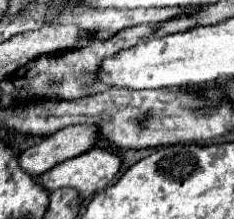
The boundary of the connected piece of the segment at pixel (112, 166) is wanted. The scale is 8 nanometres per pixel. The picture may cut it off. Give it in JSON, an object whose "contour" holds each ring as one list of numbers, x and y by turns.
{"contour":[[97,147,53,167,51,173,43,173,39,177,39,183,49,191,59,187,75,187,85,199,105,189,119,173,121,163,121,157]]}

